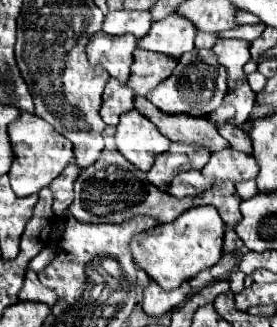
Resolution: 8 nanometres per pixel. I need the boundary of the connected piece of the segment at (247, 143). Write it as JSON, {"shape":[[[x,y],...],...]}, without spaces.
{"shape":[[[219,125],[217,131],[231,143],[233,149],[243,151],[245,155],[251,155],[251,153],[253,153],[251,139],[241,131],[241,127],[235,127],[235,125]]]}

